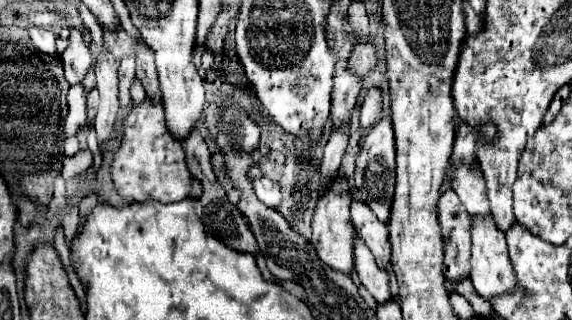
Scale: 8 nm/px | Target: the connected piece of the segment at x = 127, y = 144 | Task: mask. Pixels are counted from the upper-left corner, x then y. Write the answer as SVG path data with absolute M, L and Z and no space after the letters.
M149 97L133 105L131 113L123 121L123 139L119 149L113 153L111 177L117 193L129 201L161 201L173 203L181 199L201 199L203 185L191 175L185 163L185 151L181 143L169 135L163 117L163 105L153 103Z

